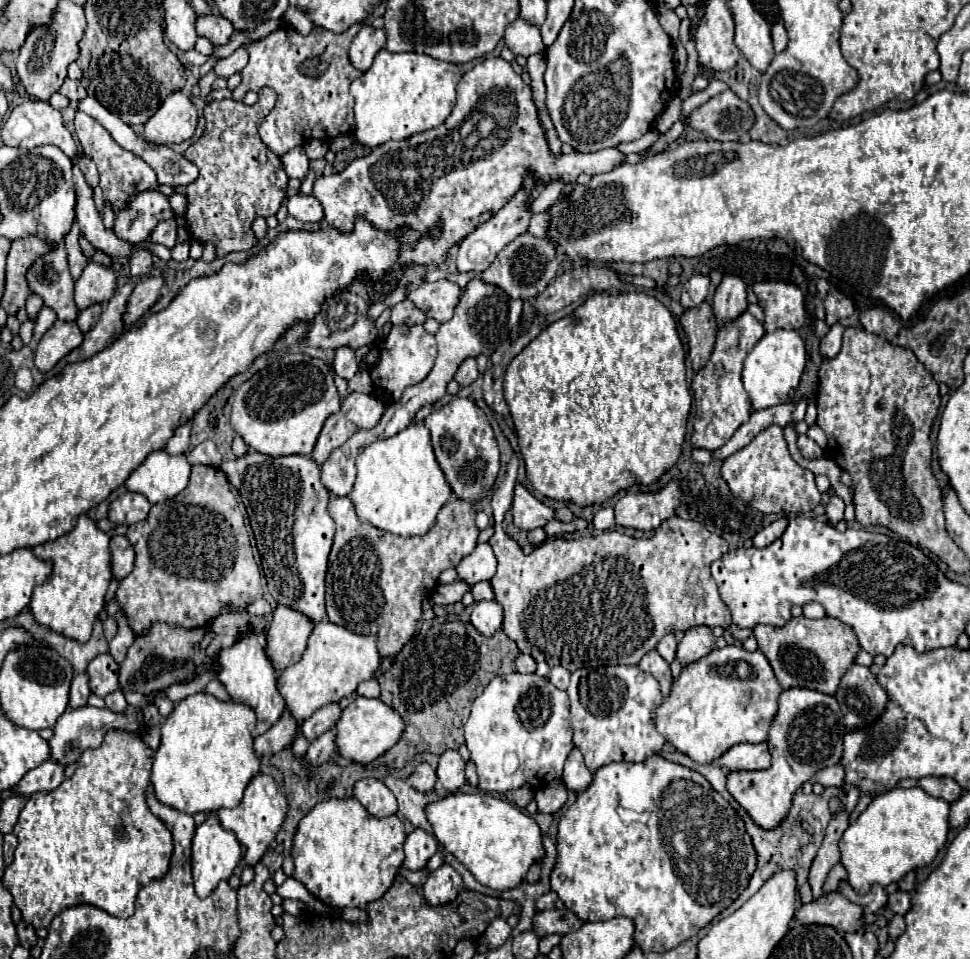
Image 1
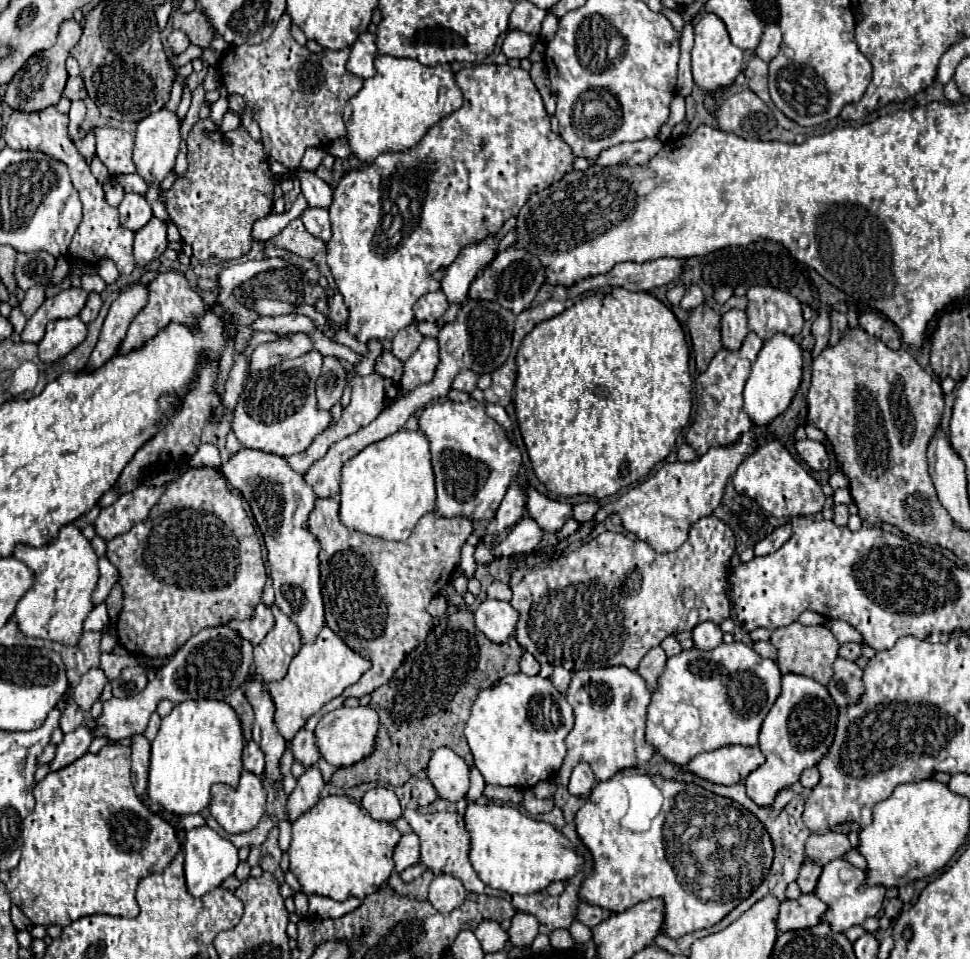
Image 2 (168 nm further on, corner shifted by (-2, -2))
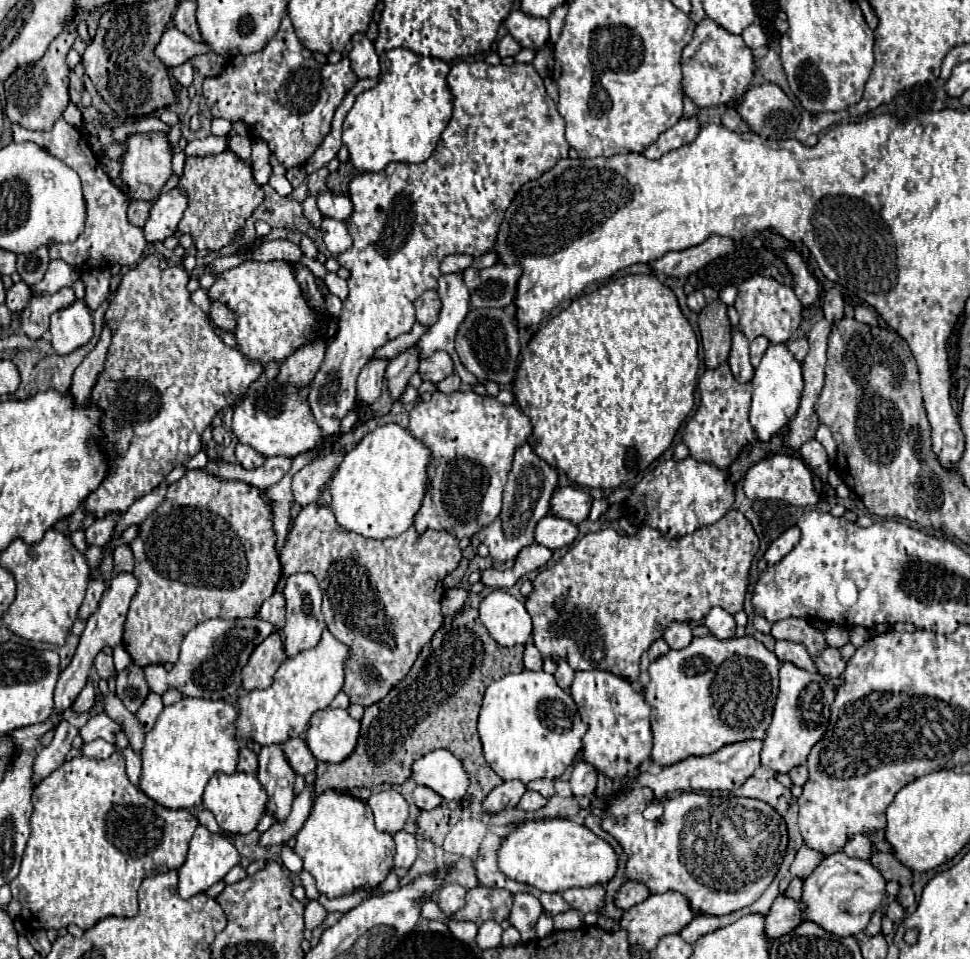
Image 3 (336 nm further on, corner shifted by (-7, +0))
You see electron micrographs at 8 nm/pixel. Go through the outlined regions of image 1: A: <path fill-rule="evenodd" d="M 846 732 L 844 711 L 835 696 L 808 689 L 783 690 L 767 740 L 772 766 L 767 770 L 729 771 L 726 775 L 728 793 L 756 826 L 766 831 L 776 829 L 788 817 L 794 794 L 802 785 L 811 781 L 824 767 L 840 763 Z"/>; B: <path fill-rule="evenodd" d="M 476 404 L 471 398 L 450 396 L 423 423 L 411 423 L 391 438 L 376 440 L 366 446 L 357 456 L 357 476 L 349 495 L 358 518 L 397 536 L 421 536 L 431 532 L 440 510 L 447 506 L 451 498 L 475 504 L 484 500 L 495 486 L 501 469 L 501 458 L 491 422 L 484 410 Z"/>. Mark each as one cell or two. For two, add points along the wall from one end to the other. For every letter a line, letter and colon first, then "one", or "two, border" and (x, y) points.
A: one
B: two, border (423, 422), (429, 431), (435, 459), (443, 471), (453, 496)

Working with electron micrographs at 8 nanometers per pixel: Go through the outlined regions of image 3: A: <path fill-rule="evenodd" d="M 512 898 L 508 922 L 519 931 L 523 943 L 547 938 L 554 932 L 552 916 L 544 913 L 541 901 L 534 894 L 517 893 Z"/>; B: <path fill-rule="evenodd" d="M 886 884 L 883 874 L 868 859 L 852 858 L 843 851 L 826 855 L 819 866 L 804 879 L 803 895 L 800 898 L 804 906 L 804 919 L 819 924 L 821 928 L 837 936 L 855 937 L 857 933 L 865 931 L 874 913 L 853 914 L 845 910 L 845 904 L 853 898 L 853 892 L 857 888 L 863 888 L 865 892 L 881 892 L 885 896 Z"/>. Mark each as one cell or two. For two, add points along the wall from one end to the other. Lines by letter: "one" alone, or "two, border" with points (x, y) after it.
A: two, border (544, 913), (538, 918), (534, 926), (537, 938)
B: one

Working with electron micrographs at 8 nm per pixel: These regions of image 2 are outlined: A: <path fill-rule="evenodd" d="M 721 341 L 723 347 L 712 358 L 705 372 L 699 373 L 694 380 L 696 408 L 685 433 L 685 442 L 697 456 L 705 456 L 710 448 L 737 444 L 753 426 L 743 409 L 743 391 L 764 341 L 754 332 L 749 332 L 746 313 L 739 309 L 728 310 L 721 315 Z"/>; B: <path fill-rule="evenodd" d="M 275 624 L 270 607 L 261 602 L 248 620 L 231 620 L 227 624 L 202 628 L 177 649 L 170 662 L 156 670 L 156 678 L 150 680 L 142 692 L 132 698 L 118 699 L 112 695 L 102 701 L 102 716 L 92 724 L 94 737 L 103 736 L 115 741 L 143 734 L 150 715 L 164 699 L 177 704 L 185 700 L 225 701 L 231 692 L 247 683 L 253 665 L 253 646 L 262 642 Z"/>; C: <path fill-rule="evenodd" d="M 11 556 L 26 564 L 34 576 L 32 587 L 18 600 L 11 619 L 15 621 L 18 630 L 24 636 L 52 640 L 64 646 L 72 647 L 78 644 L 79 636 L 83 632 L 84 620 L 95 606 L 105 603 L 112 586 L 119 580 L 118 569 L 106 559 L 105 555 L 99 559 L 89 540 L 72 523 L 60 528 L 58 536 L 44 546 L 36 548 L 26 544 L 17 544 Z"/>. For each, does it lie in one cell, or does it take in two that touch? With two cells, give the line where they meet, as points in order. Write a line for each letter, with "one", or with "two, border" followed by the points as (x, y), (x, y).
A: two, border (749, 332), (737, 350), (732, 351), (722, 347)
B: two, border (225, 624), (235, 629), (253, 645)
C: two, border (99, 559), (97, 562), (98, 577), (90, 596), (91, 603), (94, 606)

